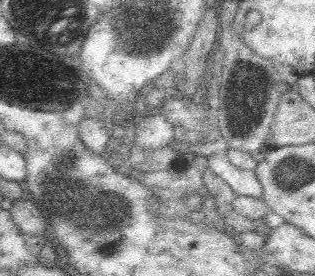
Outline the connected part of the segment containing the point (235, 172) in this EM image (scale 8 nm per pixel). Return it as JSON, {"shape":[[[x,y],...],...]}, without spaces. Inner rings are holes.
{"shape":[[[209,149],[209,151],[207,151],[207,159],[209,159],[209,167],[213,169],[213,173],[215,173],[217,177],[221,177],[237,195],[257,197],[257,199],[263,197],[263,193],[261,193],[261,183],[259,183],[259,177],[255,177],[255,175],[257,175],[255,171],[235,169],[235,167],[227,161],[225,151],[221,151],[221,149]]]}

